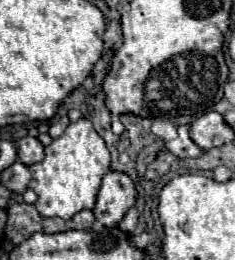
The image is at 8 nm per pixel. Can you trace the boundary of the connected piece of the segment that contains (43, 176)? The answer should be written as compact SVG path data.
M81 118L77 122L71 122L67 130L45 148L45 160L31 164L29 170L33 174L29 186L39 198L35 202L39 214L43 218L59 216L63 220L71 220L83 208L91 210L95 206L101 178L109 172L109 150L103 138L95 132L91 120Z

